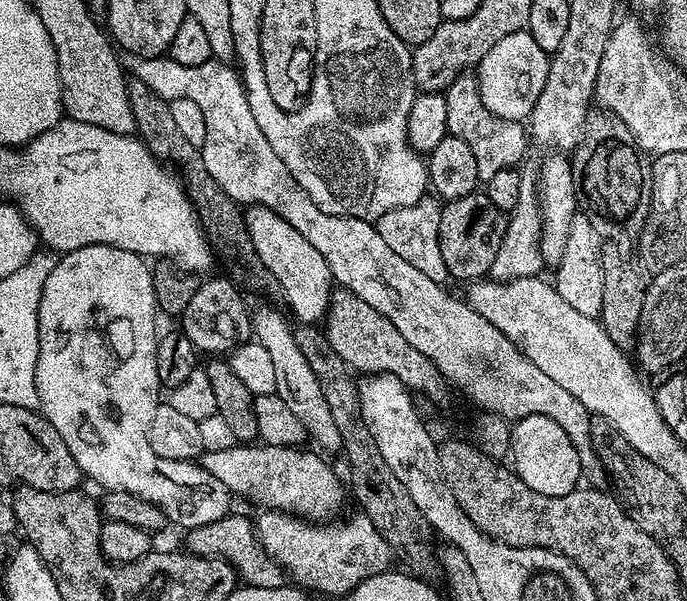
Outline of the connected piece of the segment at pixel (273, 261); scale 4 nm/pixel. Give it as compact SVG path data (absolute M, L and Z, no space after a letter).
M252 206L243 215L252 252L261 260L259 263L274 274L282 297L297 316L295 319L302 324L319 325L328 314L328 299L334 291L332 271L326 258L322 258L322 254L286 222L286 218L274 214L274 210Z

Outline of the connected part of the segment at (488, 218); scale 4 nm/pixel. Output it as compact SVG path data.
M480 190L466 194L466 198L449 200L441 207L438 246L442 246L442 262L446 262L453 281L478 281L491 273L494 258L498 258L498 246L502 246L505 223L505 213Z

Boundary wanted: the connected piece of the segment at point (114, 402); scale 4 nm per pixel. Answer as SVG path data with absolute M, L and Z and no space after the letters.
M95 244L94 246L82 246L73 252L63 253L57 259L54 270L50 270L50 278L42 286L42 300L38 306L38 370L36 371L36 385L38 386L38 398L40 399L39 411L62 434L62 442L66 442L66 450L74 454L74 462L80 467L81 473L88 476L96 484L101 484L101 489L114 491L121 488L126 490L126 494L143 496L146 502L159 504L165 521L177 524L181 530L206 526L210 522L218 522L218 518L229 515L228 508L234 501L233 493L228 491L214 474L210 474L199 466L193 467L193 472L176 472L183 468L183 461L171 460L170 458L158 458L154 450L150 450L148 439L148 427L150 418L154 418L154 410L162 402L160 379L158 378L158 362L156 361L156 341L158 331L156 332L156 316L158 309L156 298L158 289L152 285L152 272L148 269L149 261L143 256L134 254L130 250L118 250L114 246L105 244Z

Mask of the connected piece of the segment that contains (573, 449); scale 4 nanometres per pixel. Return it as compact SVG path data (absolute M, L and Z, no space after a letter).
M542 414L527 415L511 427L510 462L516 476L543 497L562 497L579 487L583 468L577 447L570 441L566 430L554 419Z

